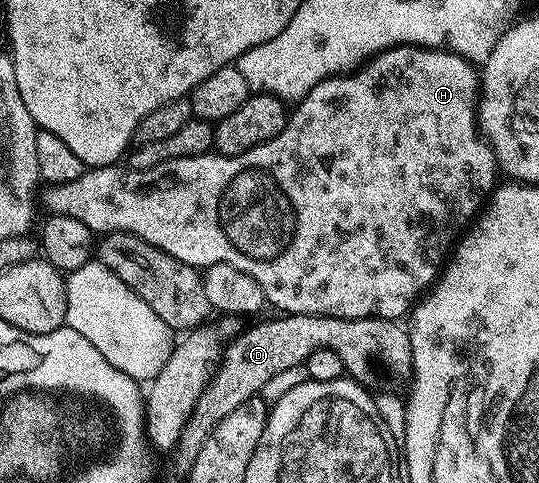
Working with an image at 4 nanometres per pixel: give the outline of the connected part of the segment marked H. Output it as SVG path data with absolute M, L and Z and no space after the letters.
M394 46L393 49L386 50L382 54L375 54L373 58L369 59L369 61L359 66L357 70L349 74L344 74L337 78L329 78L320 84L316 84L316 88L309 90L309 92L301 98L297 105L293 107L292 113L289 117L287 117L284 132L280 132L280 136L276 136L272 140L268 140L256 148L248 148L248 152L237 154L236 156L228 156L227 154L211 152L208 154L201 154L200 156L192 156L191 158L177 158L176 160L168 160L164 164L156 164L156 168L148 168L147 170L132 170L125 164L86 168L83 169L83 172L78 179L68 180L67 183L47 185L45 187L46 191L44 191L45 189L41 191L40 202L41 205L43 202L43 204L47 206L47 211L49 211L50 214L72 216L72 220L80 220L80 224L88 224L88 228L93 230L95 235L105 236L108 234L131 234L137 238L143 238L145 242L152 244L156 248L160 248L164 252L168 252L168 256L176 256L176 260L184 260L184 264L188 264L189 266L205 268L212 264L220 264L221 262L224 264L232 264L232 268L240 268L240 272L248 272L248 276L252 276L256 280L256 284L260 284L262 286L262 291L264 292L267 303L269 303L271 307L274 305L275 308L278 309L276 311L285 312L287 315L318 314L320 317L338 317L347 319L388 318L398 320L402 318L401 314L409 315L411 313L412 307L419 301L420 295L423 291L425 291L427 287L429 287L431 283L437 279L440 273L440 267L447 261L448 255L451 253L456 239L467 229L467 227L471 225L472 219L479 213L484 199L495 189L496 181L494 182L494 174L496 175L496 159L493 150L490 148L490 143L482 137L476 121L476 99L479 97L479 94L479 71L475 69L468 59L463 58L462 55L453 53L445 48Z

